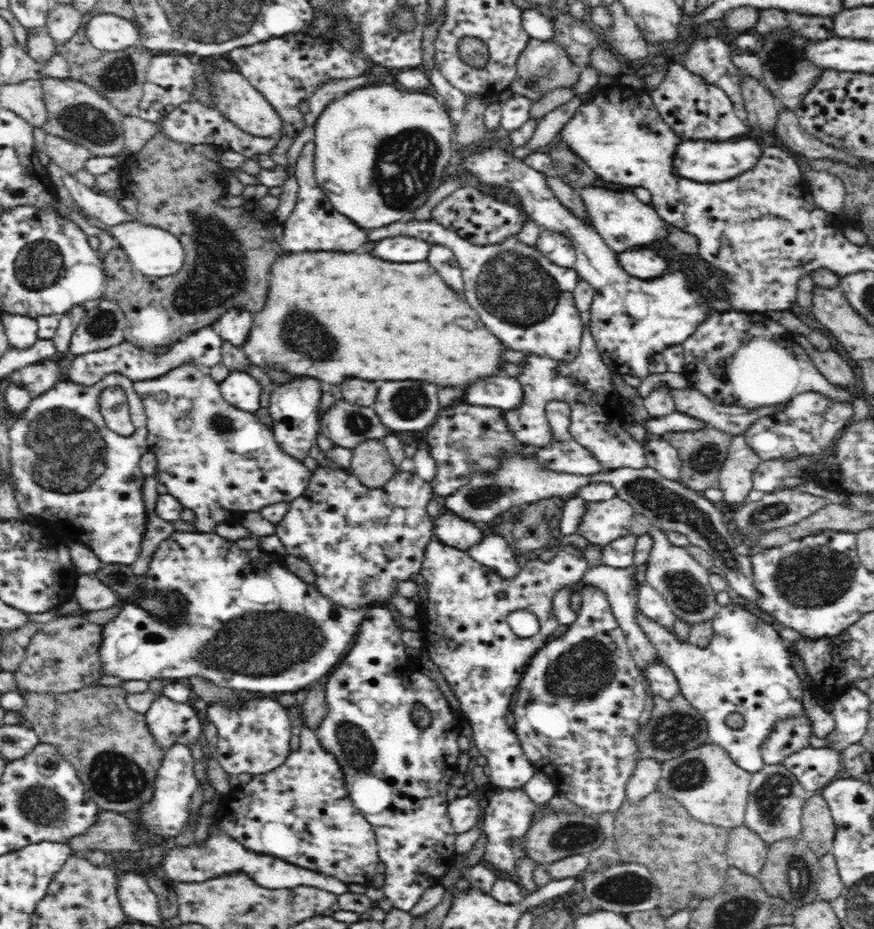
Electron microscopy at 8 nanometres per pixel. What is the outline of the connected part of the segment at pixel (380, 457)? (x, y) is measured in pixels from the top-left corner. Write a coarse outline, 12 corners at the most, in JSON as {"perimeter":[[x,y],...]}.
{"perimeter":[[383,439],[353,448],[348,472],[382,487],[398,470]]}

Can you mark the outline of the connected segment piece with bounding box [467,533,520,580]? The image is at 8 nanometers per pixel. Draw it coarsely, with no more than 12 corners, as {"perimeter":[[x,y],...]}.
{"perimeter":[[498,533],[467,553],[505,580],[520,573],[512,548]]}

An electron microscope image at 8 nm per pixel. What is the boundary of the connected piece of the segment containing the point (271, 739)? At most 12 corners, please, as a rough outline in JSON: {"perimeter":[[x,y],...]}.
{"perimeter":[[270,698],[206,707],[229,776],[284,765],[294,728]]}

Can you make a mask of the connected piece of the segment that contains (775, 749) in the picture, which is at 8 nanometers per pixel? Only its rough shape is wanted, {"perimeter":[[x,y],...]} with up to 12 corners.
{"perimeter":[[803,712],[781,720],[762,744],[764,763],[781,765],[808,748]]}

